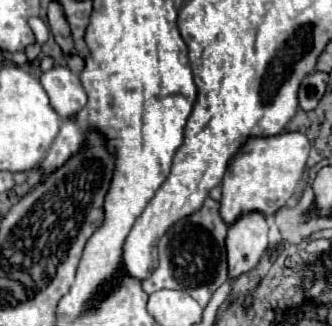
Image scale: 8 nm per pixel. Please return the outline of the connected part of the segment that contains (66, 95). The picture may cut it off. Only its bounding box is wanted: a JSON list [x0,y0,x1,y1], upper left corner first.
[41,65,87,117]

